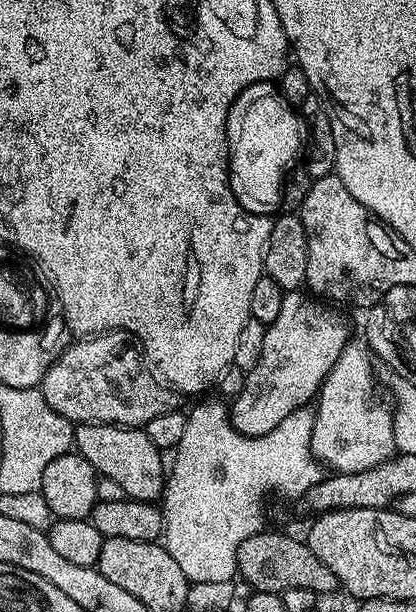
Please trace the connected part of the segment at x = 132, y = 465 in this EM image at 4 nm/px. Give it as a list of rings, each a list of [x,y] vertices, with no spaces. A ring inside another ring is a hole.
[[[77,424],[73,430],[73,443],[77,455],[95,469],[98,477],[119,482],[128,499],[153,502],[164,493],[167,464],[161,461],[162,449],[147,438],[144,430],[123,428],[119,424]]]

